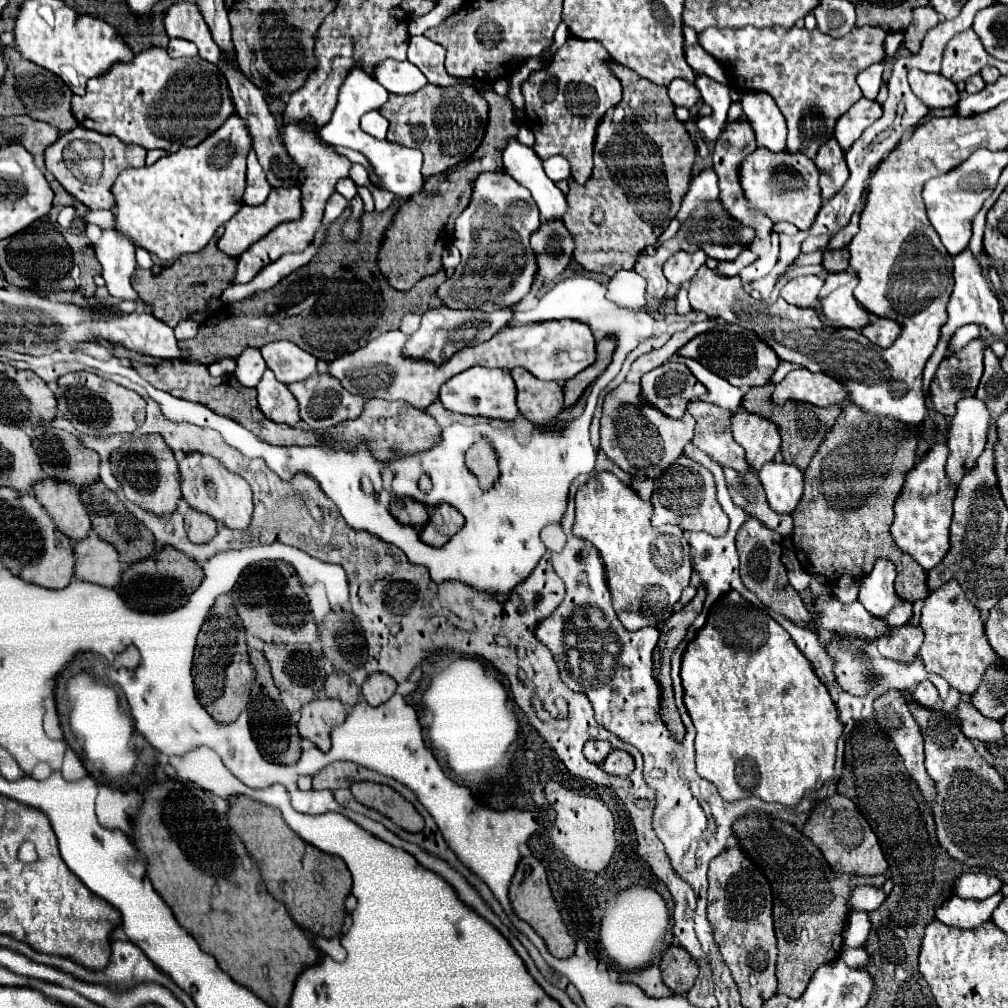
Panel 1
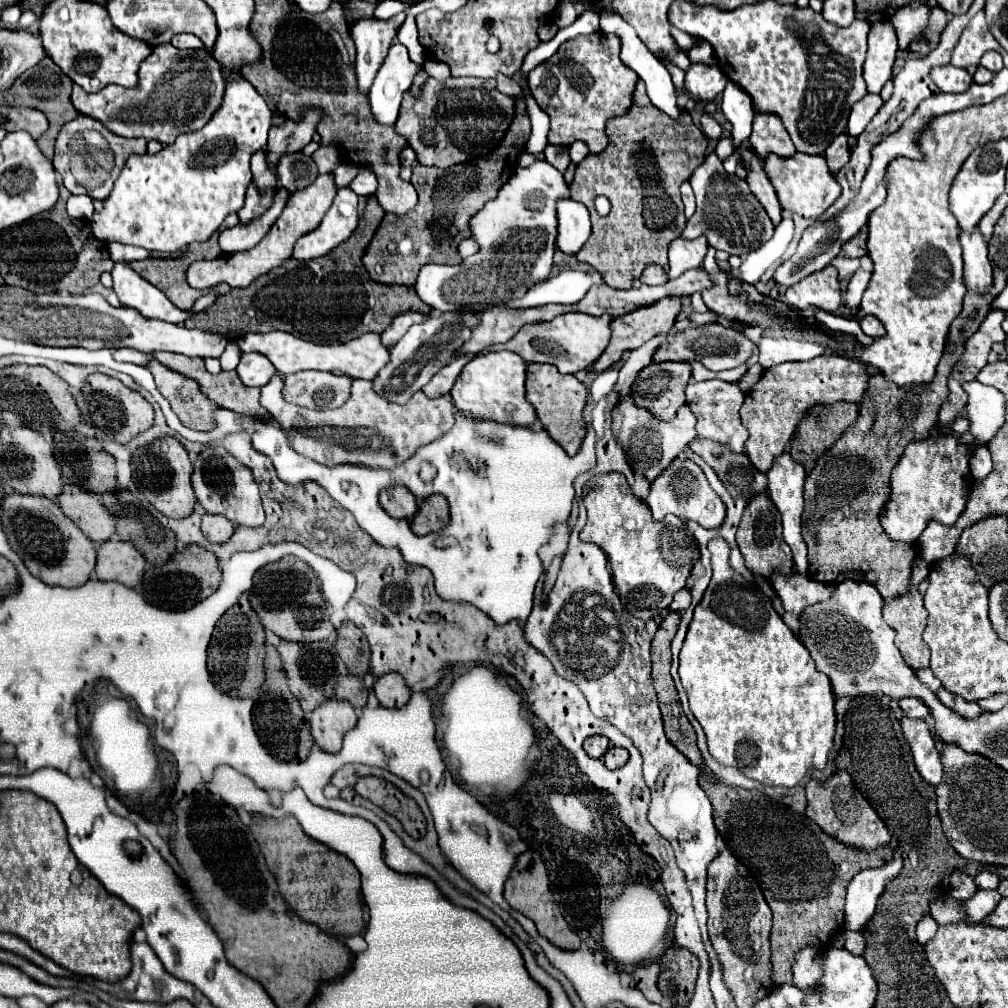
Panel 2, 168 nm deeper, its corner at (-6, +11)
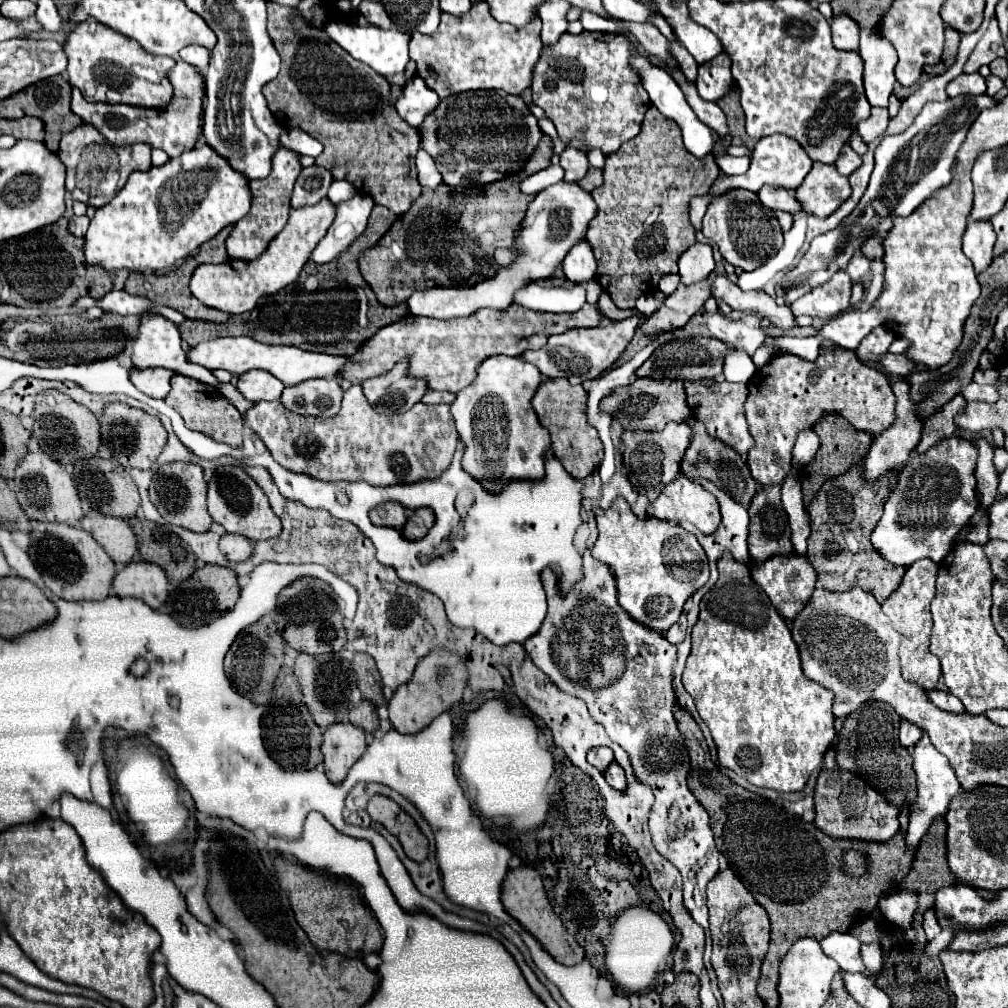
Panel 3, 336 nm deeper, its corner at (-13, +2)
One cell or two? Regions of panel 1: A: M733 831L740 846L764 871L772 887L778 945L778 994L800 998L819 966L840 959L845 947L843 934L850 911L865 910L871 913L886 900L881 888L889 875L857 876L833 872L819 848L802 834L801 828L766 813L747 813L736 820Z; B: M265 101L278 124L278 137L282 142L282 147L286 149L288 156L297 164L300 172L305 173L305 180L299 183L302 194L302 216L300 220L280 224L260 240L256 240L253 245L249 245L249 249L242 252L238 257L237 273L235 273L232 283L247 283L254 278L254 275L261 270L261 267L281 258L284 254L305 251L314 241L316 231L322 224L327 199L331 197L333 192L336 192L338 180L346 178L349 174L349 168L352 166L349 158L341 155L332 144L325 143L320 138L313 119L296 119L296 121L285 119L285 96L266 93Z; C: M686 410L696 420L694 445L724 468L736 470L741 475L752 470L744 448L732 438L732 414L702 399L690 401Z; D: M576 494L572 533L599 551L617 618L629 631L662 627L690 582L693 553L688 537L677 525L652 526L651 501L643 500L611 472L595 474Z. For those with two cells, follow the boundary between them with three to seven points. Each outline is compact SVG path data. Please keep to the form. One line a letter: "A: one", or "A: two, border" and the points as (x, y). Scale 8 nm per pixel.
A: two, border (880, 889), (868, 883), (860, 883), (849, 896), (847, 904), (850, 910)
B: one
C: one
D: one

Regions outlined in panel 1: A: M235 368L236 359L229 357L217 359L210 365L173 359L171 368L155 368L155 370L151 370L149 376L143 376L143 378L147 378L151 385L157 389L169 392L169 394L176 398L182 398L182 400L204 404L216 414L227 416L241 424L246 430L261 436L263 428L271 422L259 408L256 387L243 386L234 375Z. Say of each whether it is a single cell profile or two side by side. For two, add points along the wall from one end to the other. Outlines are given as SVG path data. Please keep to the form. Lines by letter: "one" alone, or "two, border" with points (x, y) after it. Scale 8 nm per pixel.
A: two, border (208, 365), (208, 371), (214, 376), (233, 375)

